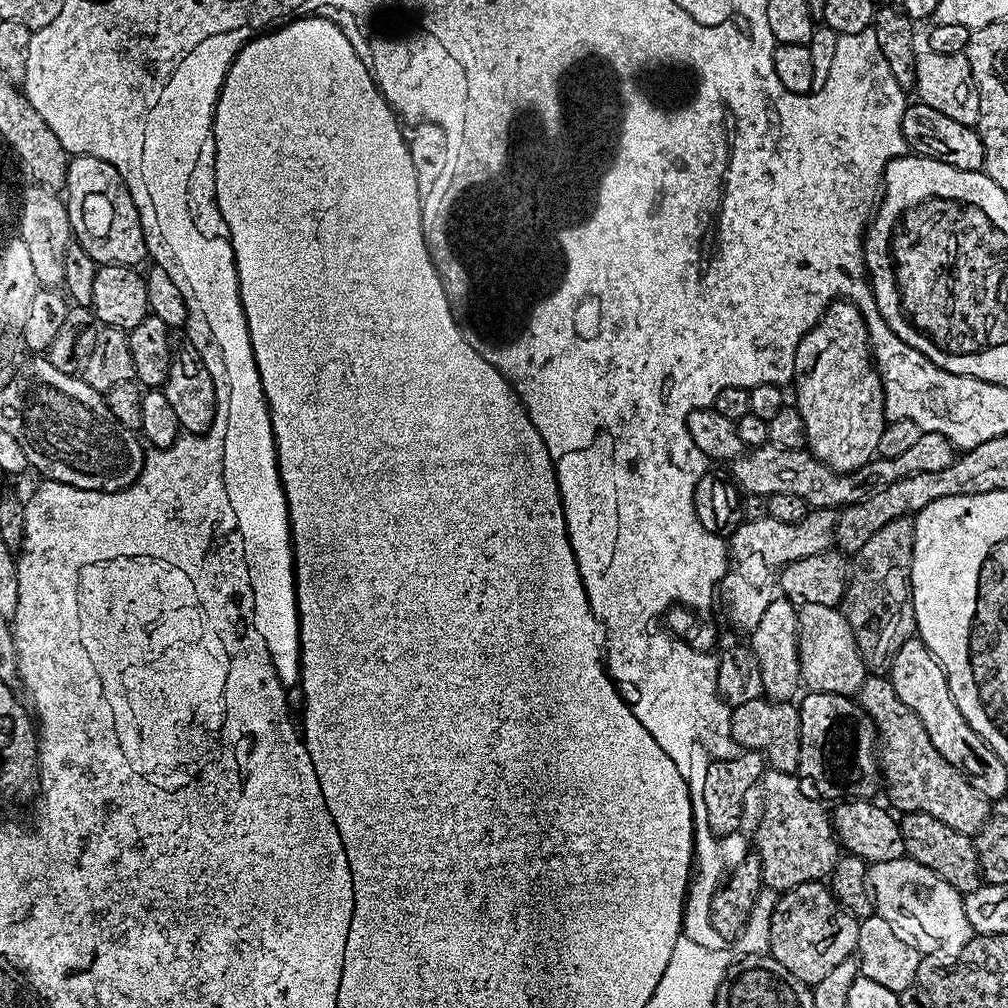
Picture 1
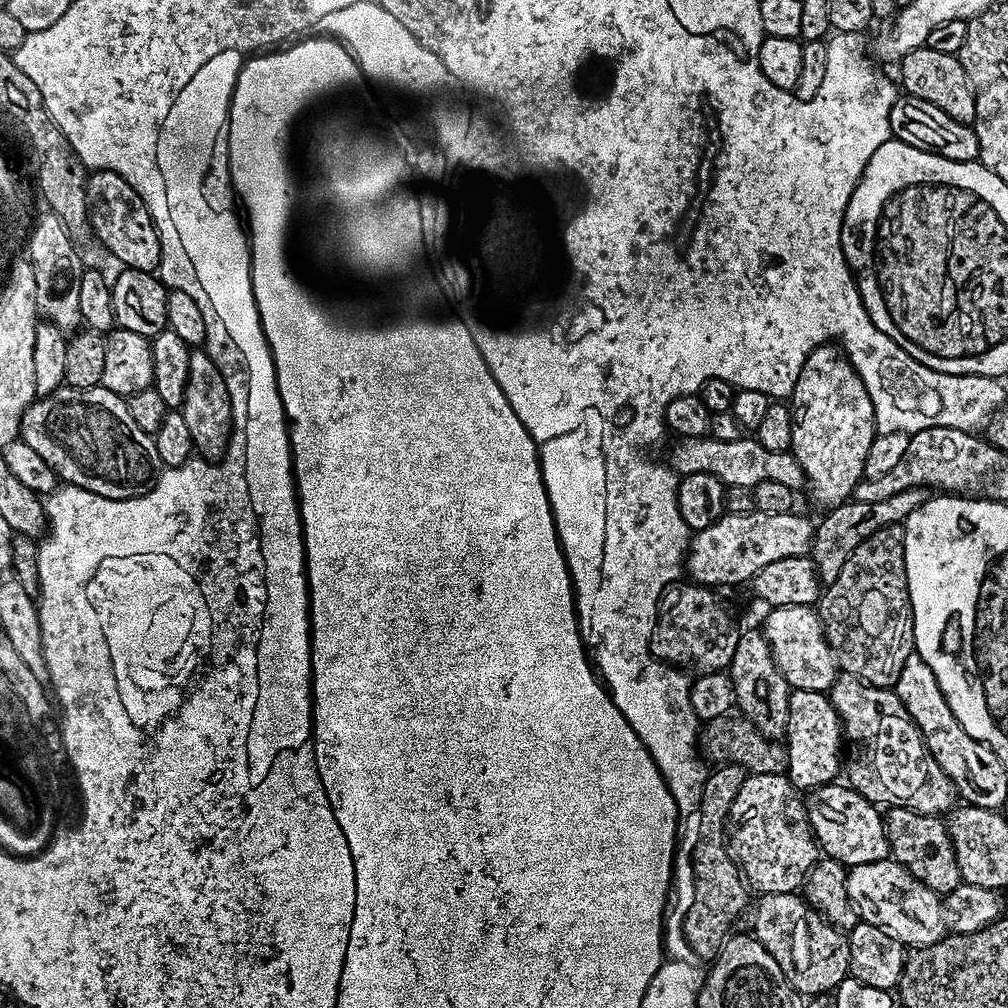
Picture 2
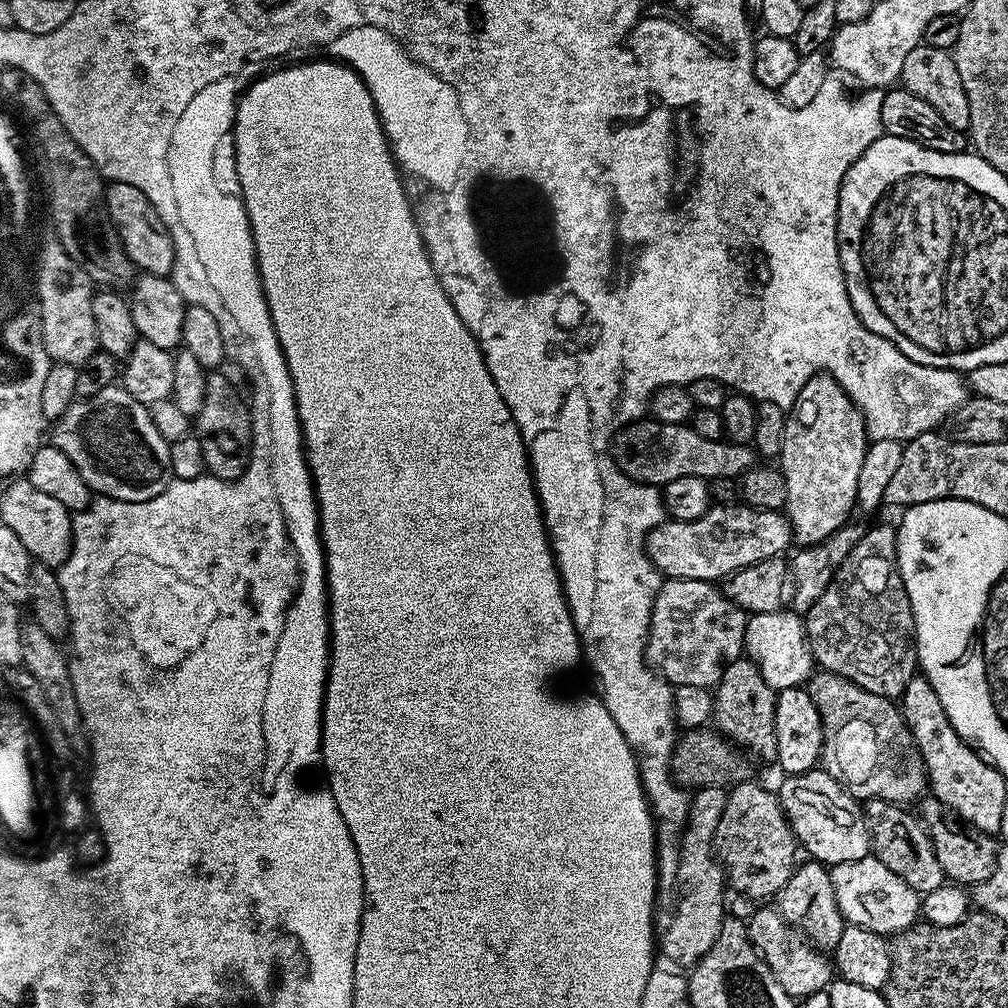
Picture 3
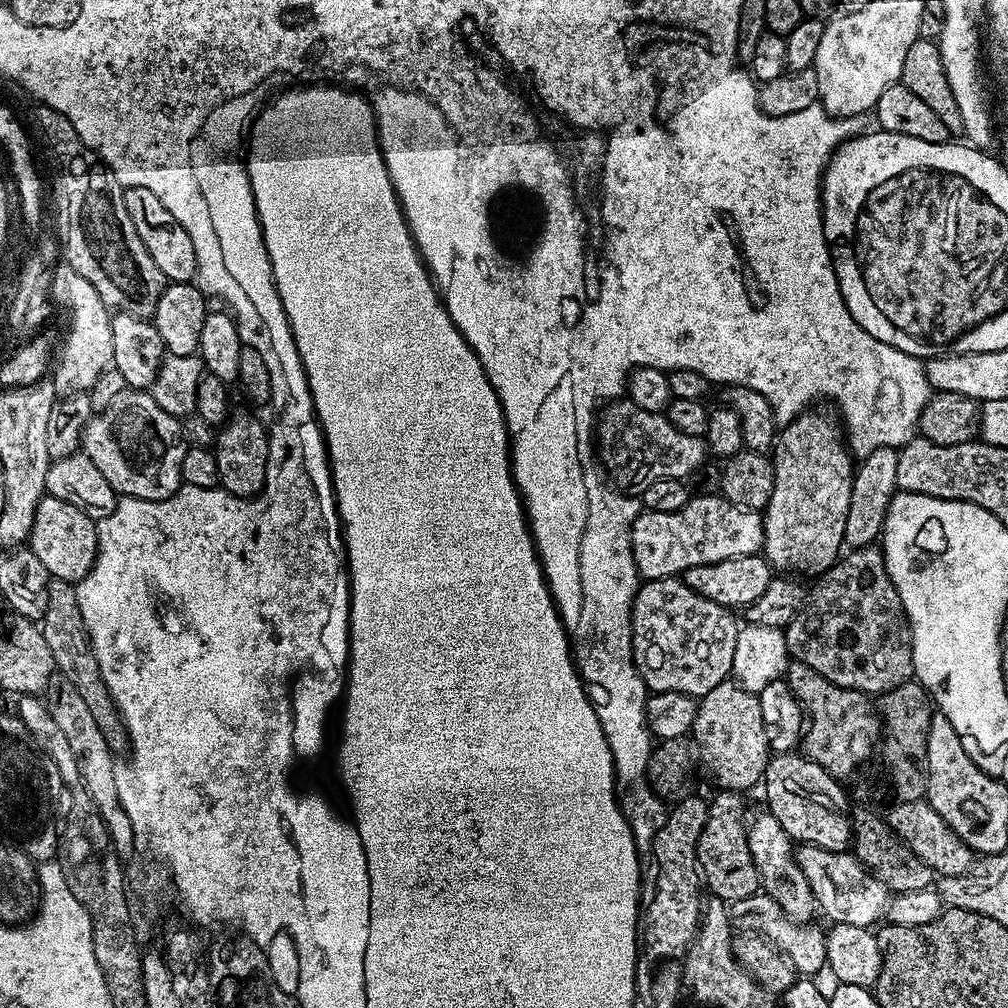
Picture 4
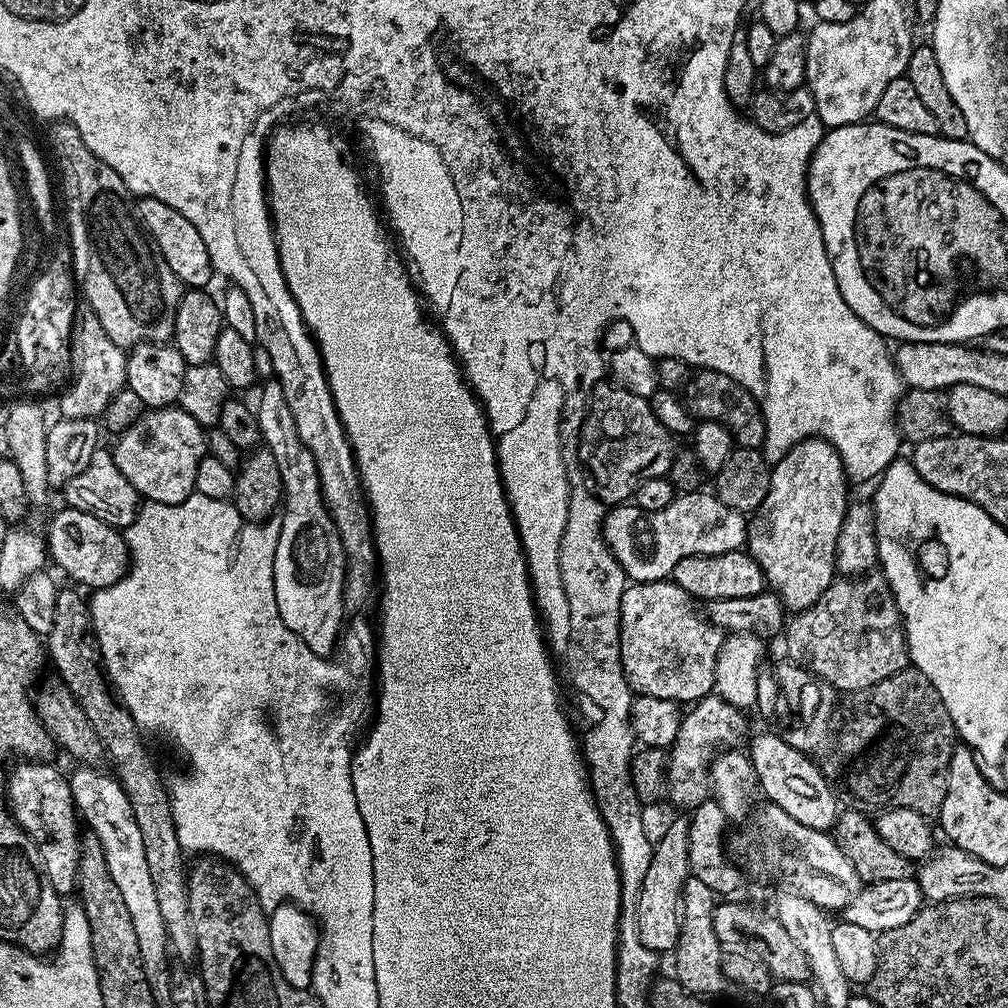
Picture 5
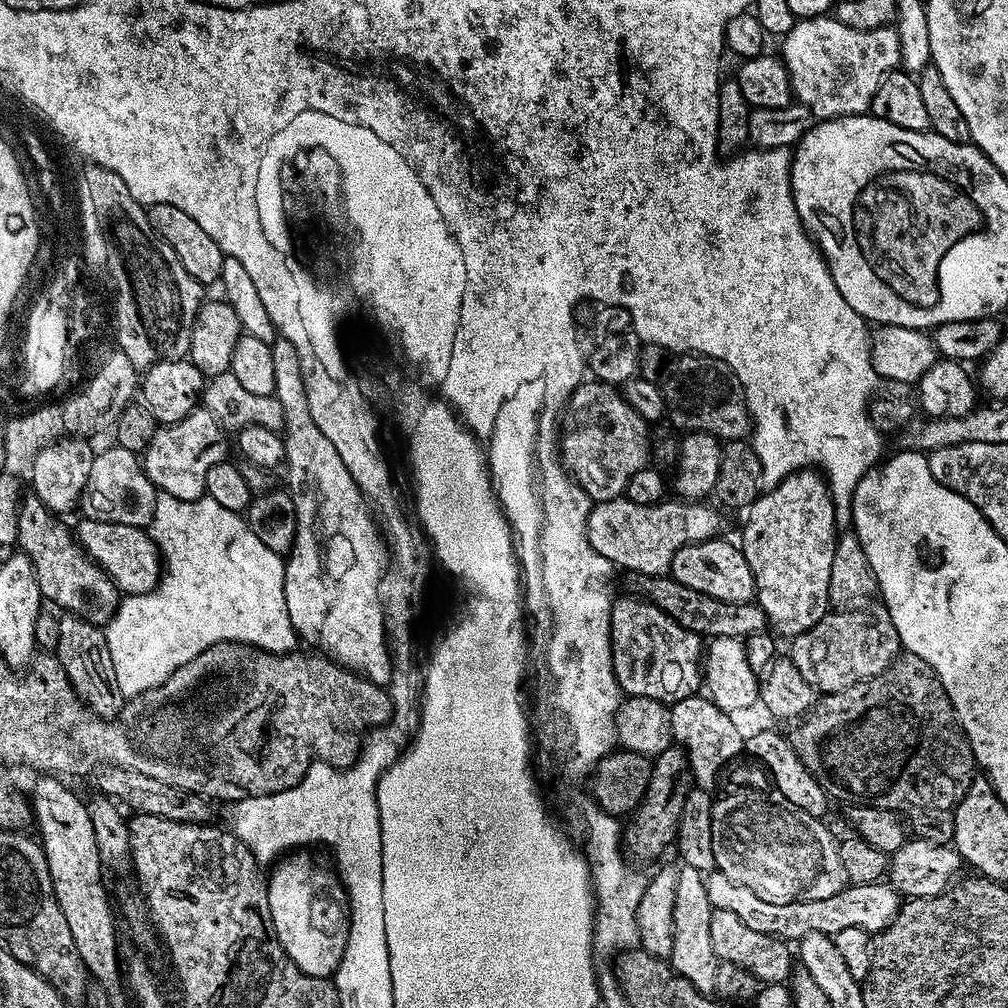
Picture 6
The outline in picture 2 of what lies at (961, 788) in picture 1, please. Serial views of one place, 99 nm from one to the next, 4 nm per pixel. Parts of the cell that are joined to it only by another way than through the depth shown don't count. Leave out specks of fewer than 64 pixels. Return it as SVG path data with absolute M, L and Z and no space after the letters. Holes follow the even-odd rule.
M840 674L826 695L840 716L840 723L847 739L849 736L852 740L861 740L868 747L857 750L856 772L848 776L849 782L852 783L851 791L855 795L865 796L870 803L877 806L889 804L892 808L909 808L920 816L928 816L927 818L943 817L945 815L943 812L950 811L955 804L958 804L958 793L954 782L946 774L946 770L942 770L942 766L938 766L938 762L934 762L934 758L926 751L919 726L910 718L906 706L900 701L895 690L867 684L857 676Z

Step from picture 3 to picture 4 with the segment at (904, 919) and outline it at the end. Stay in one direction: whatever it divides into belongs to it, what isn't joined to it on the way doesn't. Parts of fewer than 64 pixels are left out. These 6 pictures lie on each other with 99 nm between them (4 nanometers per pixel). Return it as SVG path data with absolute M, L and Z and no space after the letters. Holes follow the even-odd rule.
M800 844L794 852L800 864L802 874L810 882L810 890L814 894L819 911L829 916L832 924L853 924L863 928L872 928L880 915L890 908L888 888L874 874L867 872L856 861L851 851L831 852L813 844Z

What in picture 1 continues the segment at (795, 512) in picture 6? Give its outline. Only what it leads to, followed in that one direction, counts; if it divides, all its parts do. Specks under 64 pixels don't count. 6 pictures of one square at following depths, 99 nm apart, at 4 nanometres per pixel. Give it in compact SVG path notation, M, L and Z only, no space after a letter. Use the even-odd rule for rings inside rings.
M833 300L821 316L820 321L816 323L810 331L802 338L802 342L798 342L798 350L794 358L794 385L796 384L796 400L794 406L802 414L802 422L804 423L804 438L806 441L807 451L817 456L827 468L833 468L835 472L853 472L862 466L866 466L876 456L878 450L878 438L882 438L882 430L886 423L884 415L884 387L880 381L880 375L876 372L876 366L872 359L872 346L868 342L868 327L862 318L862 314L848 300Z

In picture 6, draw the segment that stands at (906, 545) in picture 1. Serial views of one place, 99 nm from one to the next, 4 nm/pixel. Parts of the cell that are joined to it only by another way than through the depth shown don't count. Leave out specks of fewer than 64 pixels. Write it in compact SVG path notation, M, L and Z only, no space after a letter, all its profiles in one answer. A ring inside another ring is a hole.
M869 606L862 612L829 610L810 630L791 637L790 644L794 666L820 694L841 692L882 674L902 651L898 630L894 630L894 622L883 606Z

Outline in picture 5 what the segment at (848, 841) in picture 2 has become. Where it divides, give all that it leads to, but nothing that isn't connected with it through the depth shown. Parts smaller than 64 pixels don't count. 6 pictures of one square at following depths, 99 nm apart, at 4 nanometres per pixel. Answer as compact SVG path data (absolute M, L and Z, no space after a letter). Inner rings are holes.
M764 732L761 736L753 735L752 752L750 759L754 770L758 788L769 797L771 803L777 804L794 822L802 822L802 826L808 826L819 832L828 832L836 823L838 803L832 788L828 785L826 777L820 773L820 768L815 764L813 757L806 752L794 750L784 741L783 735L775 736L772 732Z

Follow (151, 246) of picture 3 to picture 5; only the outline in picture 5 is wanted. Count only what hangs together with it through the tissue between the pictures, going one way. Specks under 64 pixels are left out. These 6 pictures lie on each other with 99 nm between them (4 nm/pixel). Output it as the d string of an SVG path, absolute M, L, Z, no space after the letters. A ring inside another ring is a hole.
M149 196L137 199L134 204L134 211L156 251L164 259L166 266L170 266L170 270L174 270L174 274L180 279L181 285L187 286L192 290L207 289L209 287L207 284L212 280L214 257L206 250L207 243L202 242L202 234L198 230L198 226L194 226L192 217L186 214L178 214L178 210L174 206L170 206L166 200L150 198Z

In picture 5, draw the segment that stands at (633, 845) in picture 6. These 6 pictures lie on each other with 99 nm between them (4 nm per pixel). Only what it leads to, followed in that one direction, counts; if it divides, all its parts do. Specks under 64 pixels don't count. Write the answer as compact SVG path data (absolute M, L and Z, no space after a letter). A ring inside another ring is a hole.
M709 694L703 696L701 700L695 701L683 713L683 720L678 726L677 736L674 738L671 747L667 749L668 753L668 795L667 799L672 800L676 808L695 809L696 805L704 804L710 799L710 769L712 761L716 759L721 750L732 750L737 747L736 744L744 735L747 737L748 720L741 709L736 708L730 702L726 702L718 695Z

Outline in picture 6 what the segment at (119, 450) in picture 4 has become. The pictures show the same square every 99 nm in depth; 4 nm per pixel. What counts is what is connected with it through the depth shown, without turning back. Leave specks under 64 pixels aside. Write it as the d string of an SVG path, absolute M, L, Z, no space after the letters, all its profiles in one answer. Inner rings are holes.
M200 406L177 424L170 424L156 431L150 446L142 454L144 473L159 491L172 494L174 498L178 499L197 500L205 495L206 474L210 474L210 470L214 470L214 466L229 459L228 444L230 448L230 440L229 437L227 440L224 436L227 436L225 428L208 413L207 408Z

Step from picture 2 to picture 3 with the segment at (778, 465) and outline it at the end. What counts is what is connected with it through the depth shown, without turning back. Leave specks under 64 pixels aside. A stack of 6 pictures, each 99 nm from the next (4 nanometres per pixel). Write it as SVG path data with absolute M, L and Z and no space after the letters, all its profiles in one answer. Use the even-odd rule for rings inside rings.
M651 418L623 425L610 441L610 455L619 471L637 484L662 486L674 478L694 474L709 482L739 478L757 463L758 456L747 444L730 444L727 439L702 438L688 424L663 424Z

